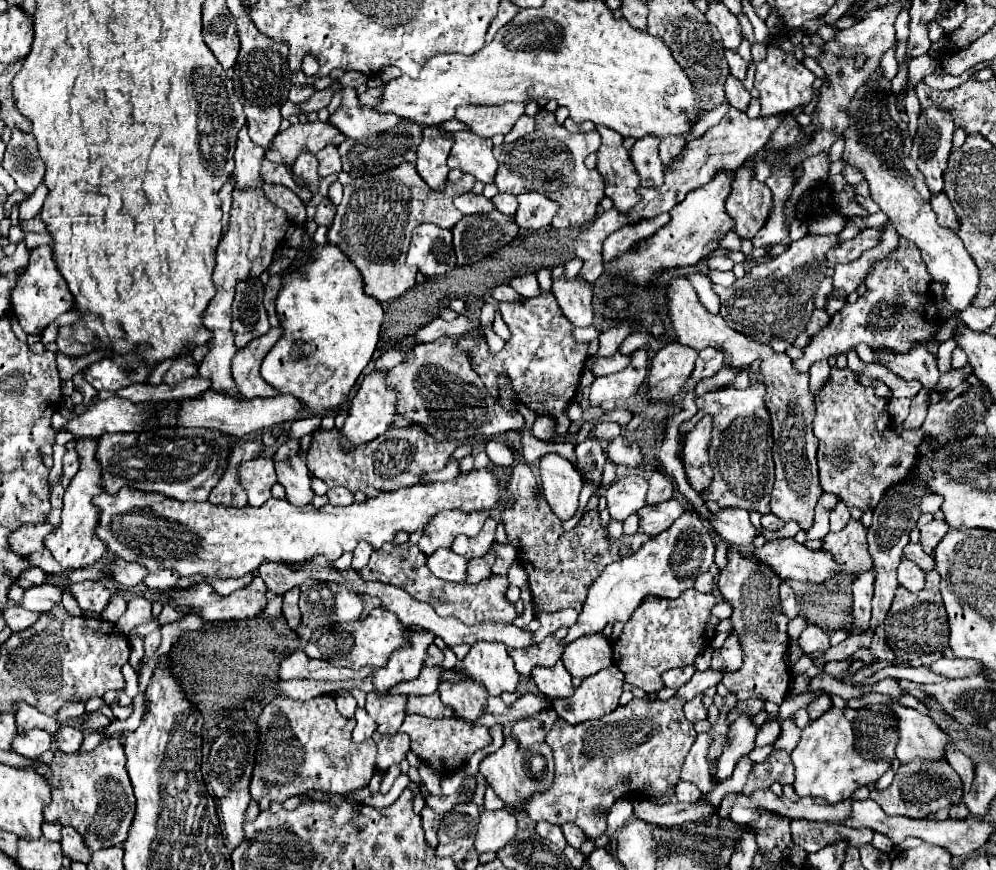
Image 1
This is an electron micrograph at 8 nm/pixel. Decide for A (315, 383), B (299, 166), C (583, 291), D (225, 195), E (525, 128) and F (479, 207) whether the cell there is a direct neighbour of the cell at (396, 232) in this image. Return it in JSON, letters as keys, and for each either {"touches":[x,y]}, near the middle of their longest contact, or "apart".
{"A":{"touches":[358,271]},"B":"apart","C":"apart","D":"apart","E":"apart","F":{"touches":[457,197]}}

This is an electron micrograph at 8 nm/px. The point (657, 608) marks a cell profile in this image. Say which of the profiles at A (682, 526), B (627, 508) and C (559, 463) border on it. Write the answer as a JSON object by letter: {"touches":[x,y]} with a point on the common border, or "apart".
{"A":{"touches":[655,599]},"B":"apart","C":"apart"}

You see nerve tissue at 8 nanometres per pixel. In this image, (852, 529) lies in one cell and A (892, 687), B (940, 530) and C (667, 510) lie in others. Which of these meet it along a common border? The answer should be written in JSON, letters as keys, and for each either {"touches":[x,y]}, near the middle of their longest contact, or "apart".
{"A":"apart","B":"apart","C":"apart"}

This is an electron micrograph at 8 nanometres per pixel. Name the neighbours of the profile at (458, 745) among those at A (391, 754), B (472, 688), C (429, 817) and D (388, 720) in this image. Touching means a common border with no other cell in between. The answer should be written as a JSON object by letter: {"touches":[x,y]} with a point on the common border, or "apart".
{"A":{"touches":[406,736]},"B":{"touches":[463,720]},"C":"apart","D":{"touches":[401,722]}}

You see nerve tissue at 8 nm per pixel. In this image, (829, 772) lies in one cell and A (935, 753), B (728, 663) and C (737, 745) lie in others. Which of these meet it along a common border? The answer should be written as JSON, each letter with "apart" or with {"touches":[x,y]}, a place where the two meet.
{"A":{"touches":[894,728]},"B":"apart","C":"apart"}

